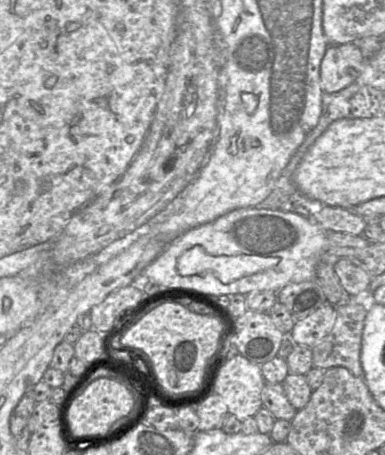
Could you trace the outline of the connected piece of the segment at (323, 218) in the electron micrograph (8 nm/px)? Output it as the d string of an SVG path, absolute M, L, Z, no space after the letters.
M326 206L309 218L326 232L361 235L367 226L362 216L342 207Z

